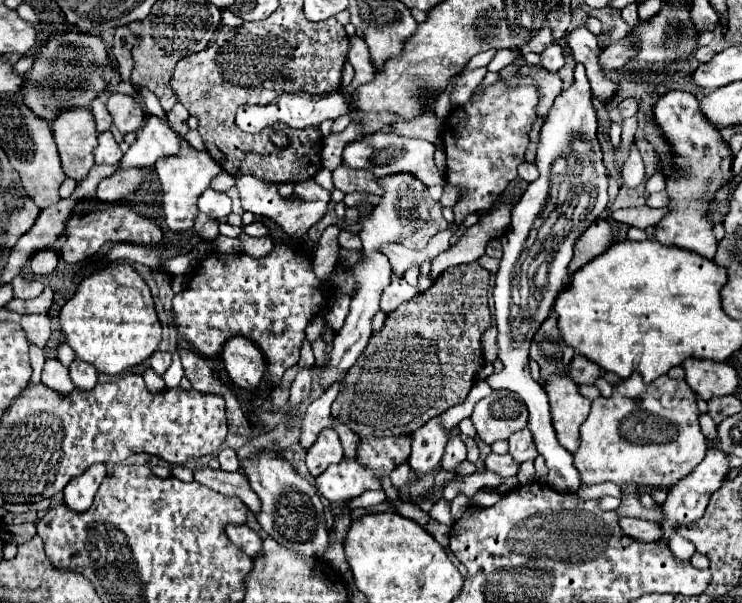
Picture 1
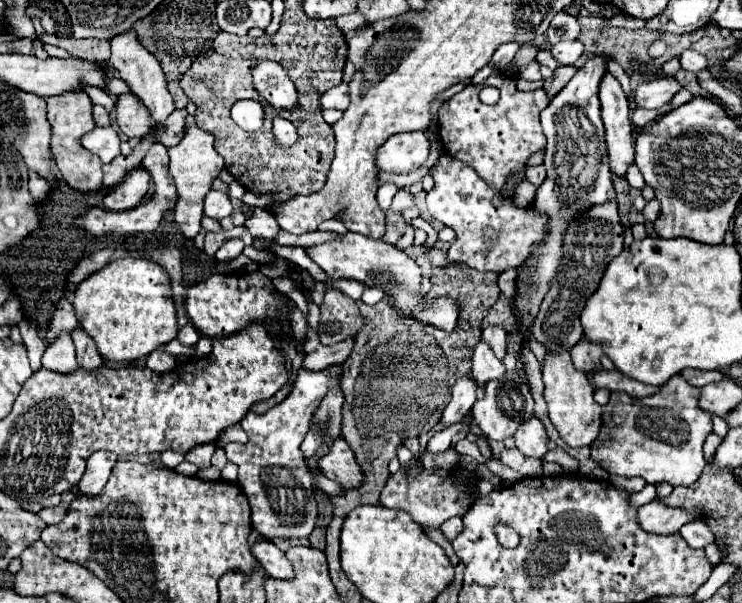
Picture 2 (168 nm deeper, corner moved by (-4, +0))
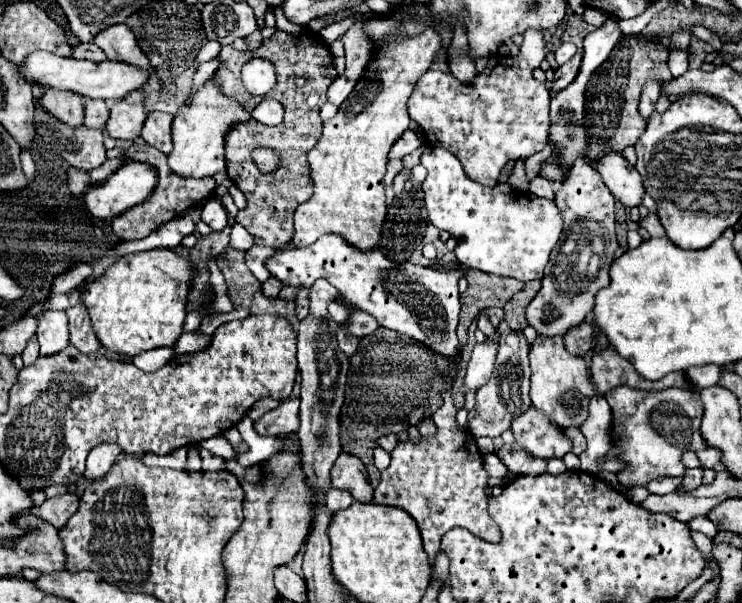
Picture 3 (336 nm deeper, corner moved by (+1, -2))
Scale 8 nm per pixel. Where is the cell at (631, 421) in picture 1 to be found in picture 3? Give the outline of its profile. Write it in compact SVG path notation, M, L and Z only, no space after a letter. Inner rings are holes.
M621 386L607 392L605 398L613 412L611 444L621 448L619 458L625 462L625 468L617 472L617 480L625 486L647 486L659 478L683 478L687 472L681 462L683 452L709 448L699 432L703 404L697 390L667 388L663 392L641 392Z

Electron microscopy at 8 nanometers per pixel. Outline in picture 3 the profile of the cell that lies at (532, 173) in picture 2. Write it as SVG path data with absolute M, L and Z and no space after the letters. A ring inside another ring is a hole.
M537 176L529 182L529 192L543 196L543 198L553 198L555 196L555 184L551 180L545 180L543 176Z

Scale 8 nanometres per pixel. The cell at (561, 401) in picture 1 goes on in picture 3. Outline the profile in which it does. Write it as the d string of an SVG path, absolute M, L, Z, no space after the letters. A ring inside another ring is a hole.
M537 336L531 352L531 402L533 406L543 412L557 428L581 428L581 424L589 416L589 400L595 394L595 388L589 378L589 370L583 358L571 356L565 346L563 338L543 338Z

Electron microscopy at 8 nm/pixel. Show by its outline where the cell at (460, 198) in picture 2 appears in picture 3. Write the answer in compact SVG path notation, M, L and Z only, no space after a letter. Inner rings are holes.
M429 148L421 156L421 164L427 168L427 178L421 184L421 192L423 192L425 206L427 206L429 222L439 230L449 232L451 238L455 238L457 242L455 256L461 264L481 270L481 272L487 272L487 274L509 276L509 278L515 278L521 282L543 278L543 268L547 266L549 254L555 248L555 244L559 242L559 236L563 230L563 220L561 220L553 200L539 198L529 192L521 194L521 192L513 190L509 184L497 184L493 188L481 186L465 174L461 162L445 148ZM511 208L523 208L523 216L519 216Z

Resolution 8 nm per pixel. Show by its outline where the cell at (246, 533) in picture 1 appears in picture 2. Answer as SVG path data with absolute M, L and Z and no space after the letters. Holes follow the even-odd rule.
M258 542L252 546L252 554L258 558L258 562L266 568L266 572L274 578L290 580L294 578L294 570L290 560L280 552L272 542Z

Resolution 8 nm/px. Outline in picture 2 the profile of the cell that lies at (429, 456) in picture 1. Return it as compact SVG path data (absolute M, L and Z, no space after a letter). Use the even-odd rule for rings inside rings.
M464 374L456 380L456 384L452 388L452 400L448 402L446 410L442 412L440 422L444 428L458 424L464 418L464 414L476 402L476 390L478 390L478 380L472 374Z

